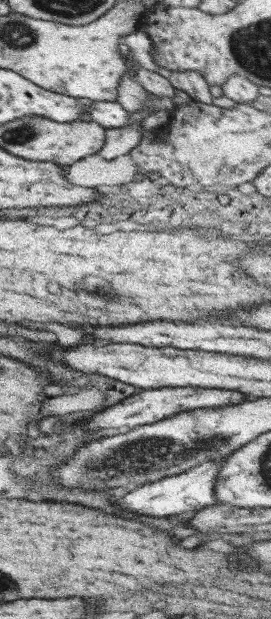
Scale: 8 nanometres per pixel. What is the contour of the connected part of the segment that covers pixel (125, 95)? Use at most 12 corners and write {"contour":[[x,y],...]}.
{"contour":[[128,73],[116,101],[129,113],[174,109],[169,97],[148,92]]}

